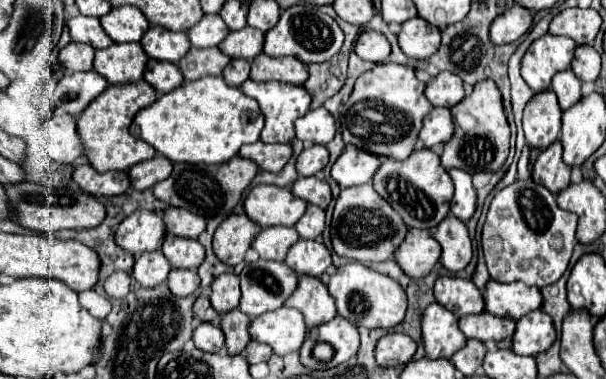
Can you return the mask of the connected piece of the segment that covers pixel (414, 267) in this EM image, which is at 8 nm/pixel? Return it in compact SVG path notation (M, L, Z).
M409 229L405 241L395 251L395 261L411 279L425 277L439 261L441 247L425 229Z

